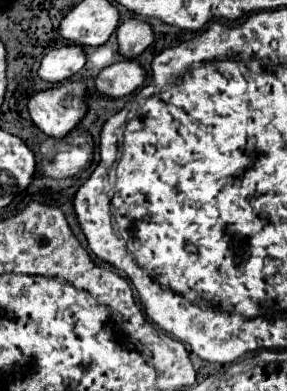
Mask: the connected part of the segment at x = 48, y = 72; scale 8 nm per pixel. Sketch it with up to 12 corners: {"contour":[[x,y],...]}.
{"contour":[[68,45],[44,55],[38,77],[62,83],[86,63],[82,47]]}

